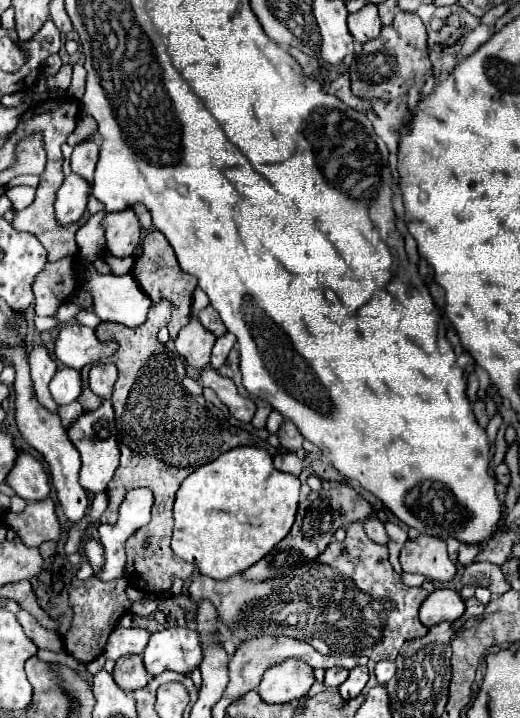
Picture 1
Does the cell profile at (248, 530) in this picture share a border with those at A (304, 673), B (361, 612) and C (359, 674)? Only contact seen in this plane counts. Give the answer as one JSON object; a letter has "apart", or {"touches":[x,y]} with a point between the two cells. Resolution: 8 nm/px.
{"A":"apart","B":{"touches":[216,579]},"C":"apart"}

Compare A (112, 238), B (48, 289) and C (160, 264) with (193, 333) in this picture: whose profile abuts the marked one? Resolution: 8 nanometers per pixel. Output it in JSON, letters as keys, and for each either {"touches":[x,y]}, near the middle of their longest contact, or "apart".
{"A":"apart","B":"apart","C":{"touches":[182,327]}}

